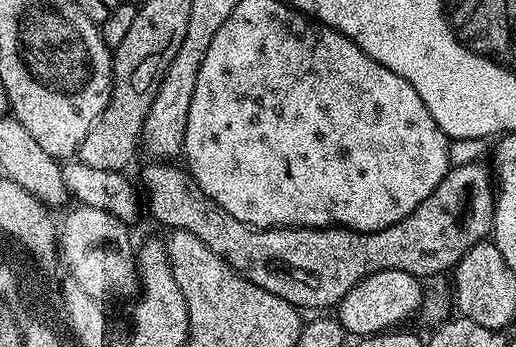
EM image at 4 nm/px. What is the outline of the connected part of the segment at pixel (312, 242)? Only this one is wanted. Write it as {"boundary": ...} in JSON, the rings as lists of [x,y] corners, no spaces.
{"boundary":[[[153,160],[150,163],[150,166],[142,168],[141,182],[139,181],[144,201],[147,203],[147,214],[173,230],[190,230],[192,234],[199,236],[199,240],[203,240],[203,244],[207,244],[207,248],[211,248],[211,252],[220,254],[243,277],[251,280],[251,284],[259,284],[259,288],[287,300],[305,312],[321,312],[324,311],[321,310],[324,306],[336,307],[343,300],[343,296],[347,296],[347,292],[351,292],[351,288],[359,284],[359,280],[375,272],[398,270],[411,272],[416,278],[428,280],[432,274],[441,274],[444,270],[445,273],[452,271],[471,247],[486,241],[493,233],[495,178],[484,161],[450,168],[435,192],[431,192],[431,196],[427,196],[427,200],[423,200],[423,204],[419,204],[415,212],[382,230],[347,230],[344,226],[254,228],[243,220],[235,220],[235,216],[231,216],[227,208],[219,208],[219,204],[215,204],[211,196],[201,191],[188,169],[180,165],[173,166],[177,164],[170,164],[165,160]]]}

